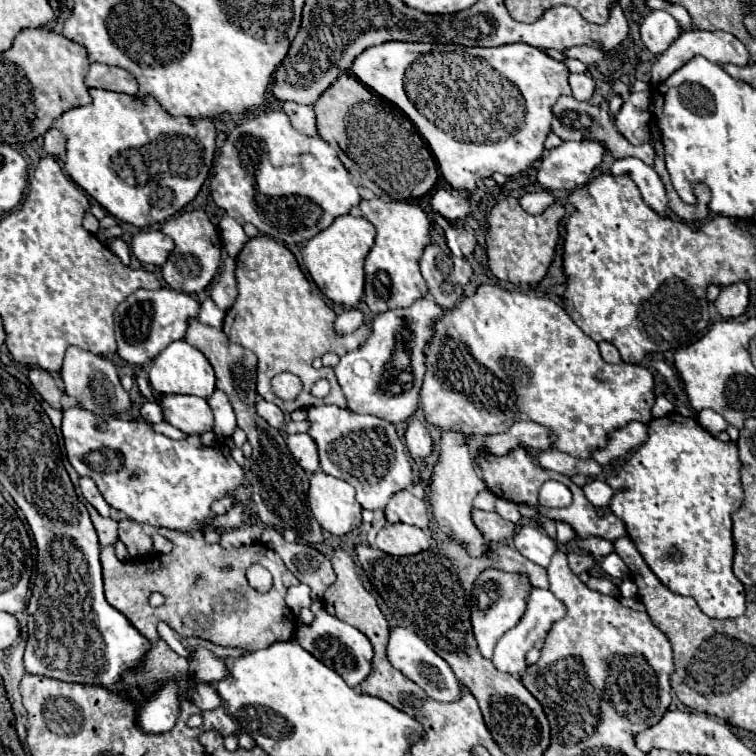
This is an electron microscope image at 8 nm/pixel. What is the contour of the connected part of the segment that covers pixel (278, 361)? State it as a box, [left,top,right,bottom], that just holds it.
[223,235,371,415]

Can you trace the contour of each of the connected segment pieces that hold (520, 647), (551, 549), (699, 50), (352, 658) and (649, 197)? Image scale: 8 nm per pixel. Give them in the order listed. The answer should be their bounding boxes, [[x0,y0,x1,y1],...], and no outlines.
[[493,589,567,675],[513,521,575,567],[651,29,749,85],[295,601,373,687],[611,157,669,217]]

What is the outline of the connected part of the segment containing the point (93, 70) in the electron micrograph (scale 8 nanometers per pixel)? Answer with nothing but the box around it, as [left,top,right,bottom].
[85,63,137,95]

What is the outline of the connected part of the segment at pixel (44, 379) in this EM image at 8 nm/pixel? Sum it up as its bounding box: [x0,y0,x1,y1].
[29,369,63,409]

